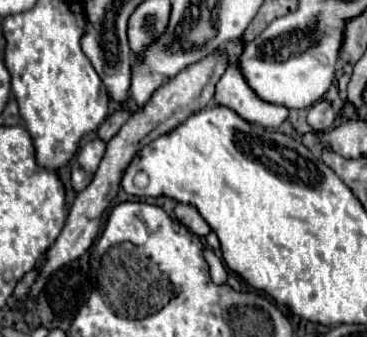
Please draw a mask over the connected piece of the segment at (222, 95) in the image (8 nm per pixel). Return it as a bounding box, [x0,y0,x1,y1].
[215,61,289,127]

